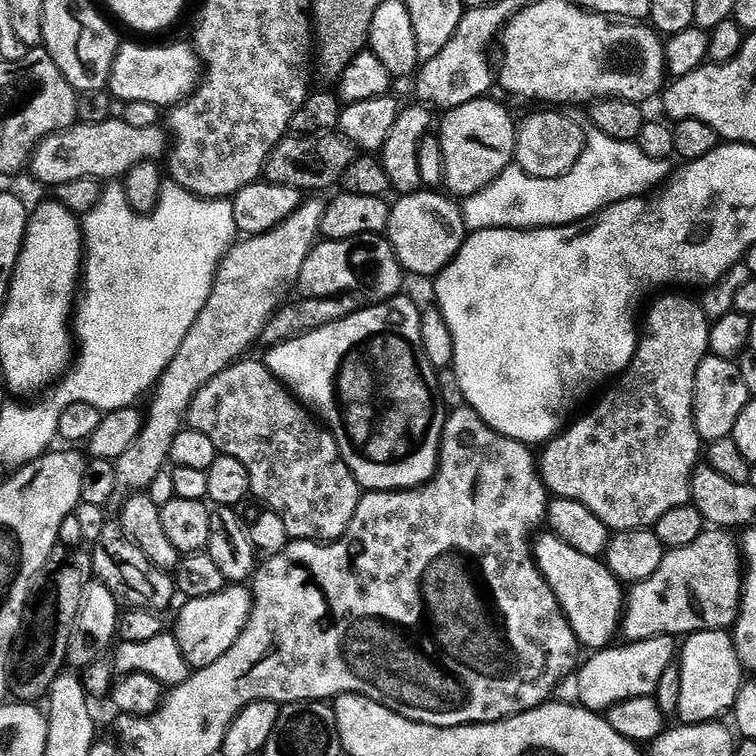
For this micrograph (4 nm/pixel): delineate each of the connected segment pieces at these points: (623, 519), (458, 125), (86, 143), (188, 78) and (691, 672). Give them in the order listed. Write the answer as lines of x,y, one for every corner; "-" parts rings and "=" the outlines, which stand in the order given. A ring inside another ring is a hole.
672,294
651,301
652,309
645,320
643,317
642,335
627,370
581,420
573,419
563,431
547,441
542,448
544,453
538,456
540,478
549,493
562,500
582,502
582,506
586,506
590,514
598,514
613,533
632,532
635,528
651,529
666,510
689,503
692,475
702,460
702,441
694,418
694,398
698,366
709,355
710,321
697,301
695,304
688,296
668,295
=
481,98
466,102
466,106
449,108
443,113
444,121
439,121
438,135
444,159
444,183
453,197
467,198
478,194
502,170
506,170
516,155
517,121
493,98
=
122,118
100,120
97,124
77,122
64,132
54,132
41,140
32,151
30,173
44,184
59,186
75,180
112,182
122,178
143,160
159,161
169,147
169,139
161,127
137,130
=
121,43
120,49
116,51
114,66
110,70
107,91
113,92
120,102
150,102
161,110
171,109
182,103
196,91
202,80
202,65
199,57
191,47
184,44
160,44
157,48
143,48
140,44
=
727,631
691,633
679,649
678,667
681,672
681,697
677,710
683,723
716,722
723,717
720,716
723,712
731,713
735,709
736,699
746,680
746,673

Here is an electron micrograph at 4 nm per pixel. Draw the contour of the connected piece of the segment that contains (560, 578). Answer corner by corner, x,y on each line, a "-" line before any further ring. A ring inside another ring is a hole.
543,535
534,540
536,565
546,578
550,590
554,590
576,639
588,650
609,647
613,643
612,635
617,635
626,602
626,592
621,581
616,579
603,559
578,554
574,546
566,546
566,542
557,536

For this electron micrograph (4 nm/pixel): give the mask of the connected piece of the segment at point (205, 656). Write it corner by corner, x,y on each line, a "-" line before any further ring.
229,583
218,594
206,598
185,599
176,616
174,635
189,669
195,670
218,662
234,642
246,630
246,622
252,613
252,589
244,584

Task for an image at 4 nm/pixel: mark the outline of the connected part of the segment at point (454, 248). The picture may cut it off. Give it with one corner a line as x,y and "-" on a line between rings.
436,190
411,192
408,196
400,196
397,204
391,205
392,213
388,219
388,241
400,259
405,273
416,276
435,278
441,270
458,254
465,242
464,213
461,205
447,195
439,196

